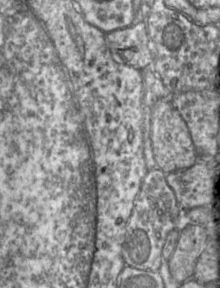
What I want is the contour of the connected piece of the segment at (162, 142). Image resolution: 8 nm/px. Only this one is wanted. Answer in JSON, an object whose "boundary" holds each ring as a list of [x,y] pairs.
{"boundary":[[[151,65],[141,70],[141,73],[144,104],[143,151],[148,170],[158,167],[169,173],[191,167],[198,161],[198,155],[185,121],[170,100],[172,92],[164,86]]]}

